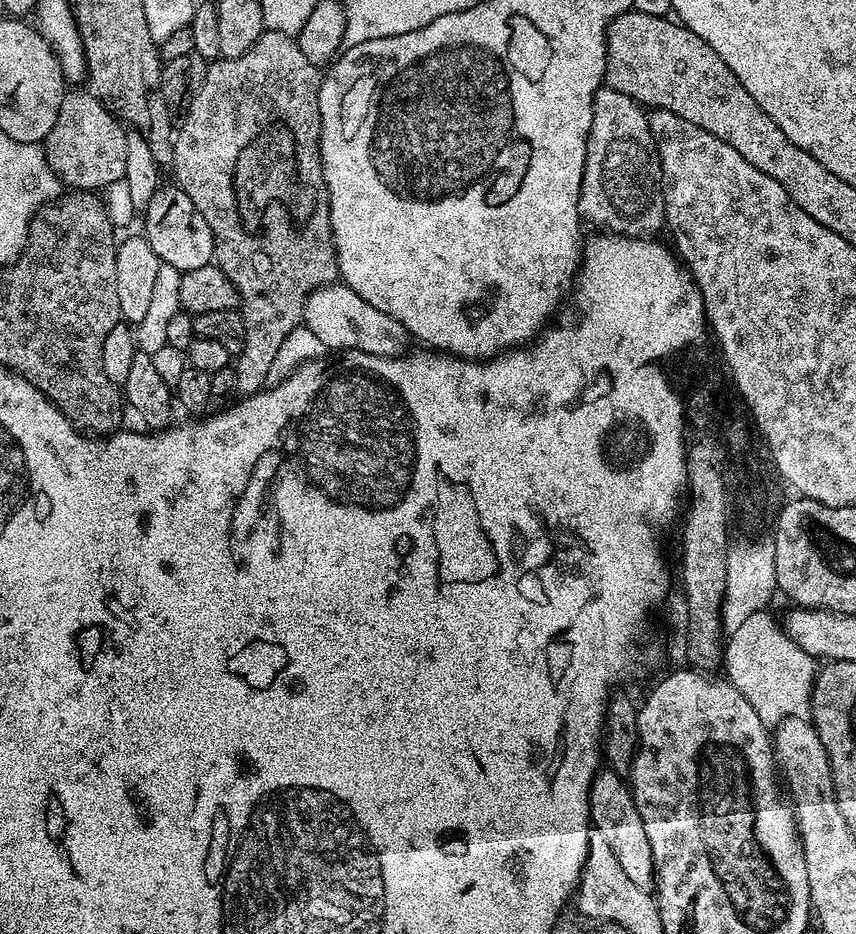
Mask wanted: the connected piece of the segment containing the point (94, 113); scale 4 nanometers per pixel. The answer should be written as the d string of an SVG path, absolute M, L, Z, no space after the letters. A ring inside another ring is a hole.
M65 91L58 110L54 130L42 142L44 157L59 178L61 185L72 190L100 190L120 184L126 170L125 125L98 99L92 91Z

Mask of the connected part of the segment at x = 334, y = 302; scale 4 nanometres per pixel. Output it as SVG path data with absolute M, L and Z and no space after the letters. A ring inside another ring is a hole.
M342 282L327 284L309 294L304 303L302 324L320 339L326 350L336 352L358 350L375 356L398 356L410 343L408 333L398 321L370 306L370 302L358 298L358 294Z

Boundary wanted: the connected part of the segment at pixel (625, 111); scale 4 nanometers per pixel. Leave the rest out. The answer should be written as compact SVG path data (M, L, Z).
M601 86L592 98L592 121L589 124L587 152L584 158L584 177L580 186L580 215L587 223L589 220L596 227L593 229L603 230L605 233L614 236L631 236L633 238L651 237L653 234L656 234L659 228L663 229L666 224L664 218L664 182L660 179L660 160L656 156L656 147L650 134L647 115L641 108L641 105L637 104L635 100L607 86Z

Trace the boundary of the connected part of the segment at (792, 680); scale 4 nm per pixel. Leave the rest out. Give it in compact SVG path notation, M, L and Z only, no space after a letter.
M767 611L750 614L746 622L738 626L738 630L730 633L722 648L722 668L723 671L728 671L725 672L726 679L740 691L746 702L750 702L750 706L754 706L754 714L758 714L762 723L765 726L775 726L789 717L804 718L809 715L812 706L812 684L816 680L818 664L810 654L806 654L806 650L802 650L802 646L790 639L778 623L777 617L775 620L768 615Z

